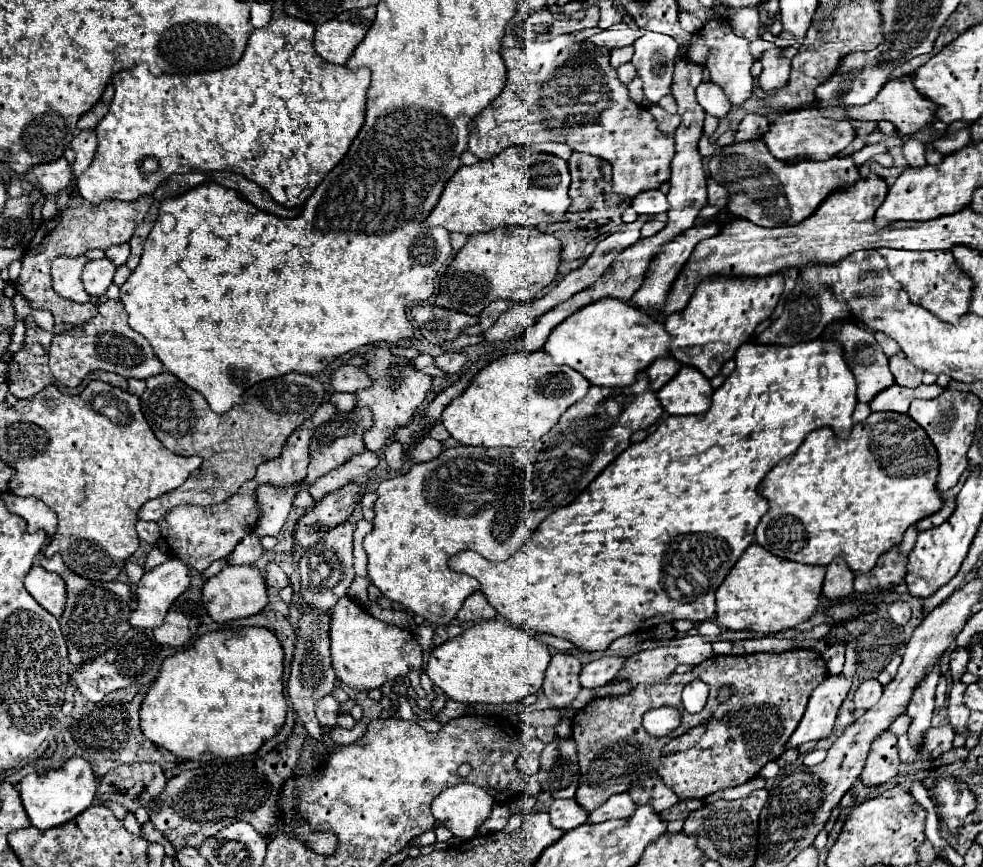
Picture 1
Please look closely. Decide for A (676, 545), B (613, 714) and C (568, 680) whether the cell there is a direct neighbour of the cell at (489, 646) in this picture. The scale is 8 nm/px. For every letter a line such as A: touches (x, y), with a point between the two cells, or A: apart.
A: touches (518, 625)
B: apart
C: touches (545, 671)

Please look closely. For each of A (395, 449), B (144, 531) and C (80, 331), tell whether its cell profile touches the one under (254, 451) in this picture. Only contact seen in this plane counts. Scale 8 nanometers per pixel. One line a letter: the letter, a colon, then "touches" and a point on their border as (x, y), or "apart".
A: apart
B: touches (147, 520)
C: touches (155, 374)

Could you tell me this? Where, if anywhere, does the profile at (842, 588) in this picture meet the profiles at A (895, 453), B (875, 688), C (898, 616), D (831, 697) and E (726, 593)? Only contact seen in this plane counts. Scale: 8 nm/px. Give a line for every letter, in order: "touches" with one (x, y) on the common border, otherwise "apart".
A: touches (845, 562)
B: apart
C: apart
D: apart
E: touches (823, 581)

